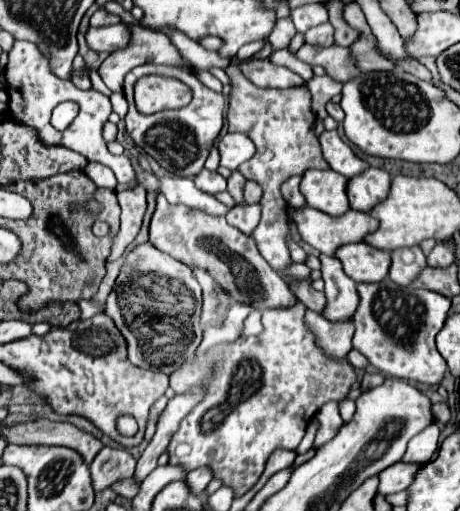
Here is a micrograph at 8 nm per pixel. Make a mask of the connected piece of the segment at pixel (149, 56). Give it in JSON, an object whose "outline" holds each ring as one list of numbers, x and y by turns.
{"outline":[[128,25,130,43,124,49,110,53,100,65,98,73,106,87,114,93,122,93,124,75,144,63,164,63,164,65,188,65,172,45,172,41,158,31,144,29,140,25]]}

